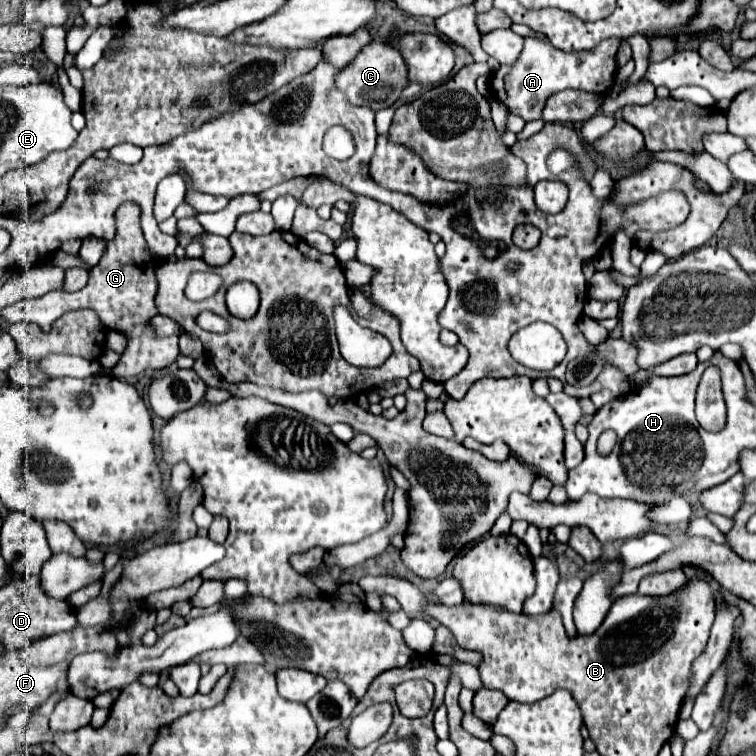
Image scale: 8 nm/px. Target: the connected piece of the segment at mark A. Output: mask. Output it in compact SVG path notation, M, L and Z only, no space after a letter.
M525 36L523 52L519 60L507 68L505 74L505 104L511 108L513 114L529 120L539 120L545 108L545 102L555 92L573 88L585 92L599 92L603 94L607 88L613 86L617 62L615 54L619 48L619 40L603 40L593 50L587 52L563 52L555 48L551 42Z

